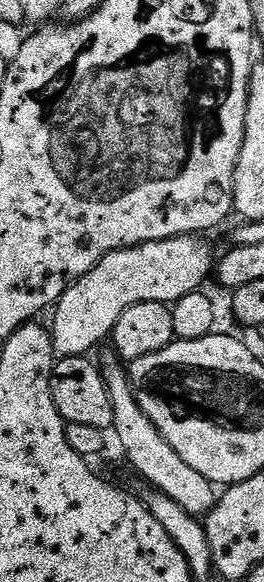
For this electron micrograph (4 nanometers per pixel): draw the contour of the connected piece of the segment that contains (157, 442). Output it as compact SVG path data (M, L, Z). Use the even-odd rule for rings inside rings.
M115 363L103 365L102 371L106 390L110 394L110 406L114 406L112 428L120 439L120 448L124 451L125 458L132 463L133 470L145 480L143 483L147 487L157 488L162 494L166 494L166 498L174 498L174 502L178 502L178 506L182 506L182 510L186 510L191 516L207 517L216 505L217 489L206 478L202 478L202 474L198 474L194 466L189 466L182 459L182 454L178 454L178 450L174 450L174 446L170 446L170 442L162 438L162 434L158 434L158 426L154 426L142 406L138 406L132 389L132 378L125 365Z

